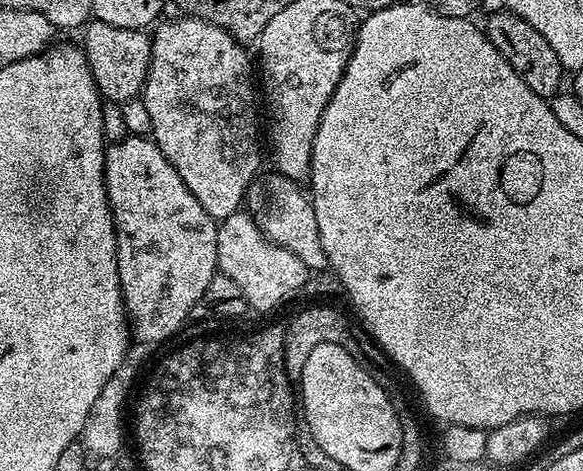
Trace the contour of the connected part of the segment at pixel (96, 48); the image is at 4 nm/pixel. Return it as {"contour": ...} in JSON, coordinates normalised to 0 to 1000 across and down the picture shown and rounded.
{"contour":[[[161,38],[149,45],[139,74],[139,100],[149,119],[149,138],[178,214],[209,225],[220,212],[233,210],[245,193],[245,178],[252,170],[252,151],[259,138],[261,79],[237,59],[187,55],[187,47],[173,47]]]}

